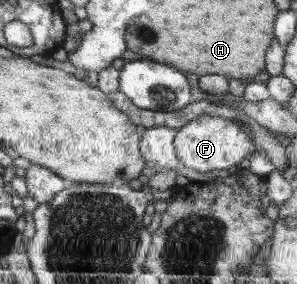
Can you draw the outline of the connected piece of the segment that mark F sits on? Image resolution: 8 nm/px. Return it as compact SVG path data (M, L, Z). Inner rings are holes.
M205 115L195 117L176 131L175 149L183 168L207 173L212 170L229 170L229 164L238 164L247 152L254 152L255 146L251 146L247 134L239 128L239 124L233 124L233 120Z

